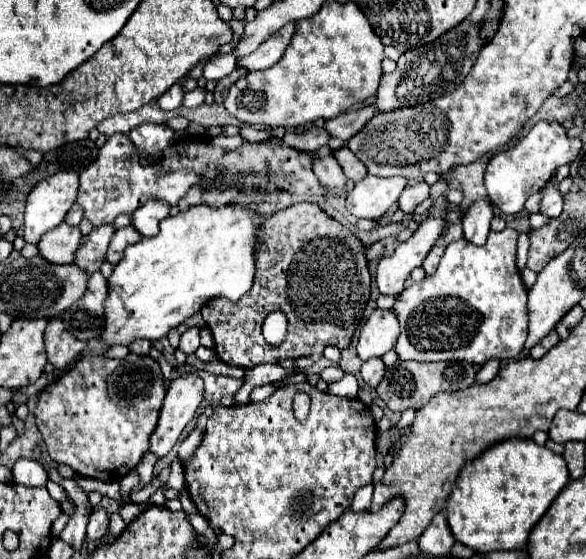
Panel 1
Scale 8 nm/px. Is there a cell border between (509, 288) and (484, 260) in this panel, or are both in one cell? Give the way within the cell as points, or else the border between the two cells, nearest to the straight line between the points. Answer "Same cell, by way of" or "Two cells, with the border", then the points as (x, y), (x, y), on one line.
Same cell, by way of (483, 261)

